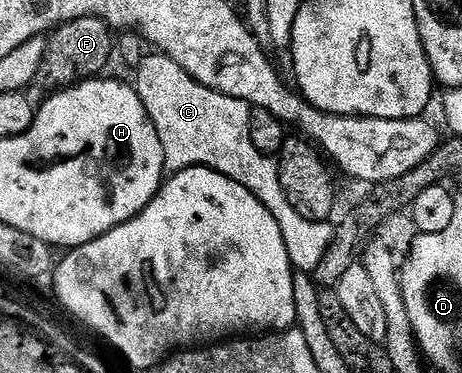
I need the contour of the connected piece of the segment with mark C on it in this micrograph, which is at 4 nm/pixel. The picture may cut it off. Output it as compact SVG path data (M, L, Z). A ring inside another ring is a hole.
M142 55L135 69L135 87L159 134L159 142L163 142L166 173L182 172L188 168L210 168L231 178L238 188L271 210L275 222L279 222L283 230L294 269L312 274L331 242L334 225L303 218L295 206L287 202L287 194L283 194L283 186L279 182L277 160L255 150L251 142L249 104L203 86L170 56L152 55Z

